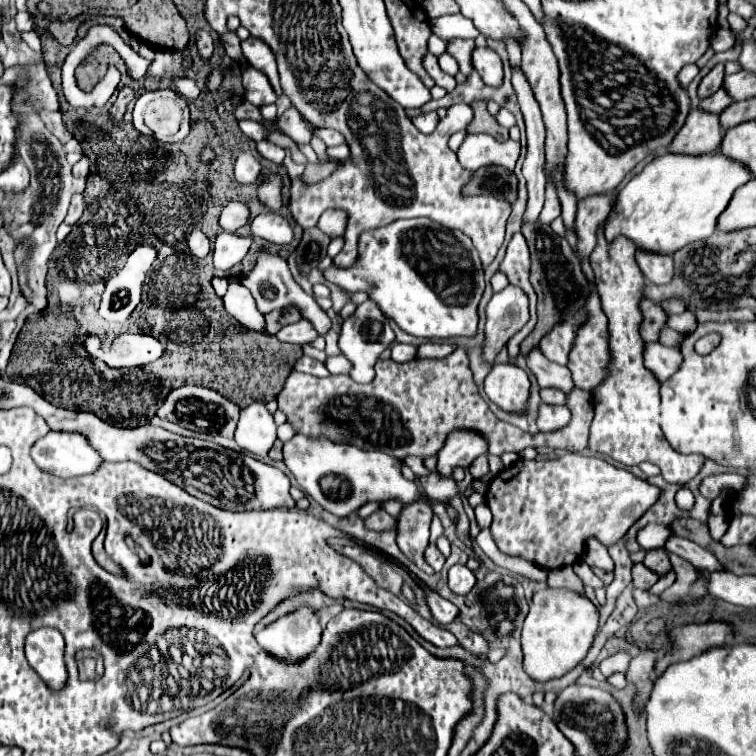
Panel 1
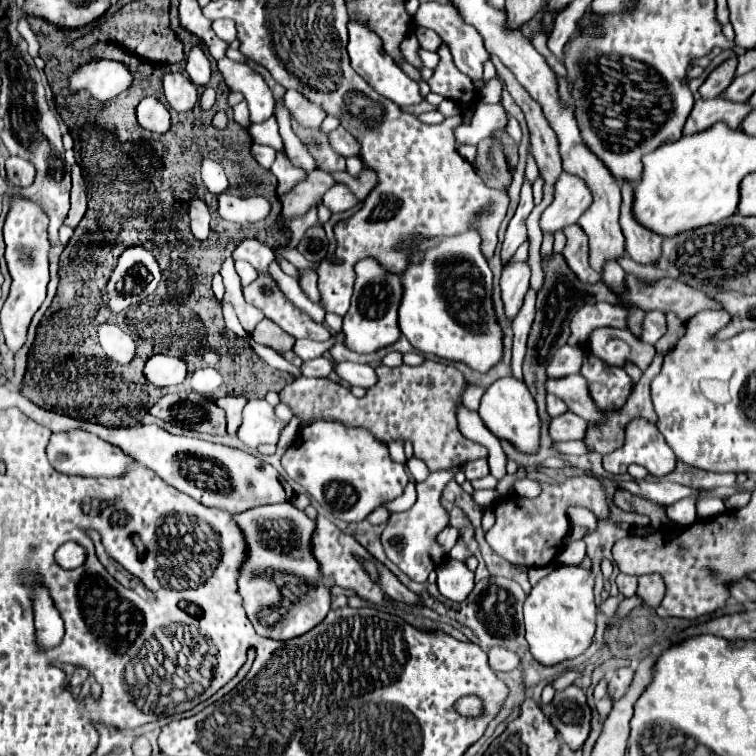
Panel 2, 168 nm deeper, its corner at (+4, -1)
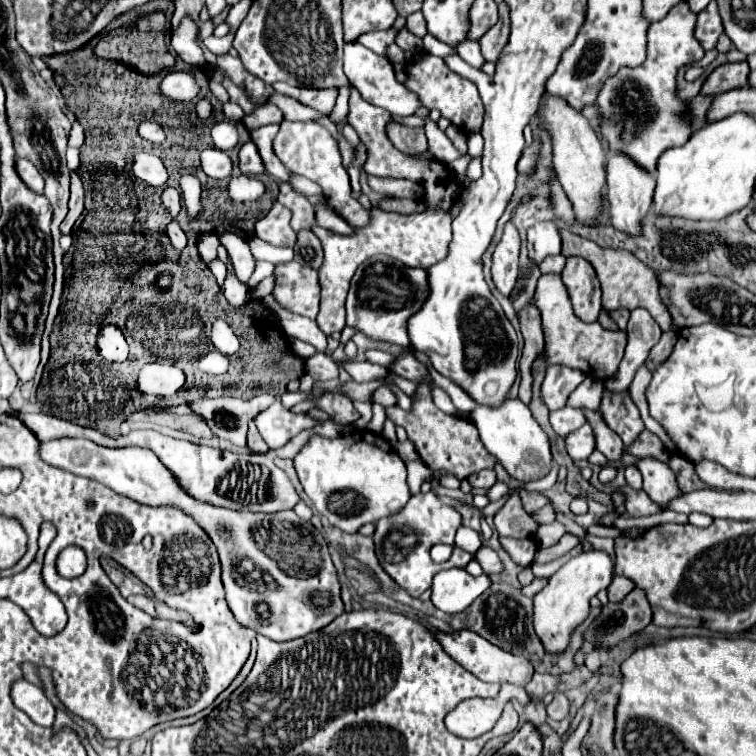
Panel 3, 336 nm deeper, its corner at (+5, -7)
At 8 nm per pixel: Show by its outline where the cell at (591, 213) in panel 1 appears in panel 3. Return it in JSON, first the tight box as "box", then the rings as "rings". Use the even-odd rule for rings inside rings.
{"box":[561,257,601,323],"rings":[[[569,257],[561,277],[569,289],[575,315],[585,323],[595,323],[601,311],[601,289],[591,263],[581,257]]]}

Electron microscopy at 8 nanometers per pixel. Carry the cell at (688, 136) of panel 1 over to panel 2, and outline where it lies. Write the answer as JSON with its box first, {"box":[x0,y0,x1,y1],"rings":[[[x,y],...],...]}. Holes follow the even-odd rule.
{"box":[684,97,752,135],"rings":[[[720,97],[708,99],[708,101],[700,99],[700,101],[694,103],[694,109],[692,109],[692,113],[690,113],[690,117],[688,117],[686,125],[684,125],[684,135],[702,133],[702,131],[710,129],[710,127],[716,125],[716,123],[726,123],[728,127],[738,127],[740,121],[742,121],[750,111],[752,111],[752,109],[750,109],[748,103],[730,103],[730,101],[724,101],[724,99],[720,99]]]}

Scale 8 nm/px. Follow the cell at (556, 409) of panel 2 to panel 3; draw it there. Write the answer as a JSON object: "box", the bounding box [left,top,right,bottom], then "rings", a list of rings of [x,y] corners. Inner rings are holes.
{"box":[549,407,587,437],"rings":[[[563,407],[559,411],[553,411],[549,415],[549,421],[551,421],[551,427],[555,429],[555,433],[559,437],[567,437],[571,431],[577,431],[579,427],[583,427],[587,423],[585,415],[579,411],[579,409],[573,409],[573,407]]]}

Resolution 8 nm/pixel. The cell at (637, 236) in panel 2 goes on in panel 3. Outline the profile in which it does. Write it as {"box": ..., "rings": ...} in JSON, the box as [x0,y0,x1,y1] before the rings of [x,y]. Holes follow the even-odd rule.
{"box":[607,153,655,235],"rings":[[[611,153],[607,159],[607,199],[609,199],[609,215],[615,229],[637,235],[641,233],[641,219],[649,213],[655,191],[655,177],[649,171],[643,171],[631,157],[623,153]]]}

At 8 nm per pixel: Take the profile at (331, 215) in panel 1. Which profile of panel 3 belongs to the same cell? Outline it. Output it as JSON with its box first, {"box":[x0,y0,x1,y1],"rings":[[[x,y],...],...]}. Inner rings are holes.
{"box":[273,121,371,229],"rings":[[[285,121],[285,127],[279,129],[275,141],[273,141],[273,151],[281,159],[281,163],[297,173],[303,175],[317,185],[323,187],[325,199],[335,207],[335,211],[355,229],[367,227],[371,223],[371,209],[363,207],[353,195],[351,195],[351,185],[349,185],[349,175],[343,169],[343,159],[337,147],[337,141],[331,137],[331,133],[315,123],[315,121]]]}

